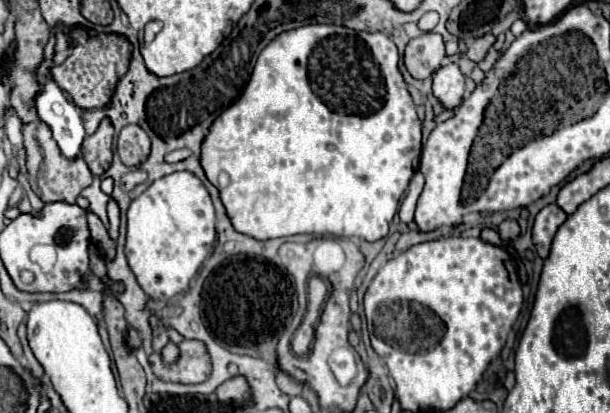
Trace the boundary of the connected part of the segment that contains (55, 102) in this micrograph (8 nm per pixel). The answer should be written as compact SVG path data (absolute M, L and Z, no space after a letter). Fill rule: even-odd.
M42 80L42 92L36 98L36 108L40 120L50 126L62 154L68 160L82 156L82 142L86 132L78 108L66 100L66 94L58 88L58 84L52 80Z

